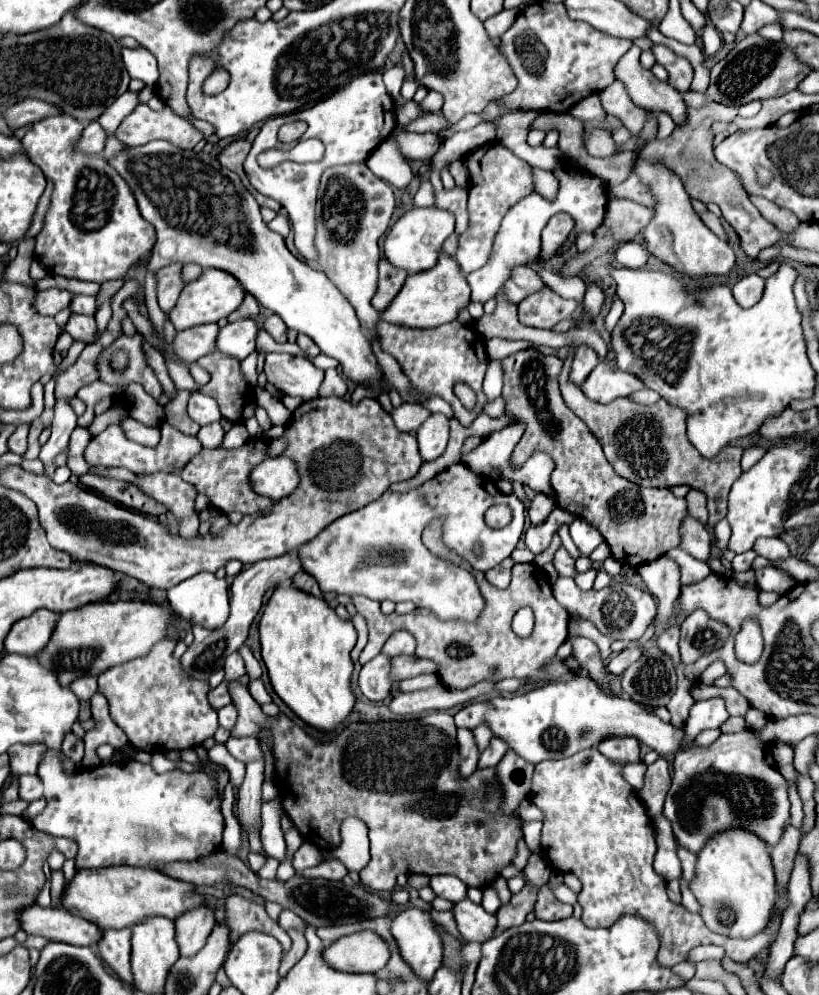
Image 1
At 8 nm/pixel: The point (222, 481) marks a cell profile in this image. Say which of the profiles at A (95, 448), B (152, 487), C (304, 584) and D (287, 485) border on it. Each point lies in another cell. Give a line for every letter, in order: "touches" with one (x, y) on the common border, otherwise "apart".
A: touches (189, 461)
B: touches (189, 483)
C: apart
D: touches (252, 486)

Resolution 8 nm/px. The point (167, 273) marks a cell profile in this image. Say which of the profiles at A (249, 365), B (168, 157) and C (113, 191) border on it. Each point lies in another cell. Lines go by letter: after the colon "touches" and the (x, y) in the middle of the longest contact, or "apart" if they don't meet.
A: apart
B: touches (168, 264)
C: apart

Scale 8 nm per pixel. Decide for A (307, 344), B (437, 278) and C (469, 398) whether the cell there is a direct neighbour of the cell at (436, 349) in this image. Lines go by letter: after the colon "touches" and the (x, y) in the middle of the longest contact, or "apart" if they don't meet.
A: apart
B: touches (413, 327)
C: touches (458, 397)

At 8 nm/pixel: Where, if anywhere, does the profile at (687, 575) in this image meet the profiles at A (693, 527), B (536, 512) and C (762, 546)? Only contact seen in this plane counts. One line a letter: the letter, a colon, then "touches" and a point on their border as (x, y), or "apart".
A: touches (692, 555)
B: apart
C: apart

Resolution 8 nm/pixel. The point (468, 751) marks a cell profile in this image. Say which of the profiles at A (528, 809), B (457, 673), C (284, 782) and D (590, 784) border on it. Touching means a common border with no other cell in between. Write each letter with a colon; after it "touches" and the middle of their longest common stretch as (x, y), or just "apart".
A: apart
B: apart
C: touches (459, 758)
D: apart

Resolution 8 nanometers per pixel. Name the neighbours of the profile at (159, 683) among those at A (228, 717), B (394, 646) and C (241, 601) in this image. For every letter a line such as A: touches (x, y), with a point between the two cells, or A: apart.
A: touches (217, 718)
B: apart
C: touches (189, 677)

